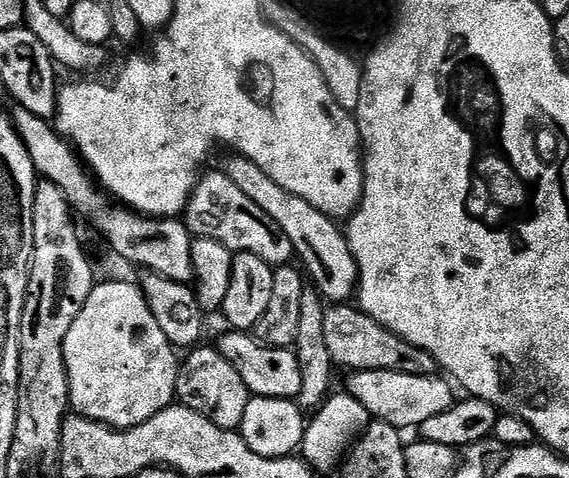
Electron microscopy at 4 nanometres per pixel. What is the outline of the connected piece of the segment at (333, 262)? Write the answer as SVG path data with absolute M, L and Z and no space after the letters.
M238 154L228 157L228 160L221 164L221 171L227 175L229 182L233 182L233 186L237 186L237 190L241 190L241 194L245 194L245 198L253 198L253 202L257 202L257 206L261 206L261 210L265 210L265 214L269 214L269 218L273 218L277 226L281 226L285 238L293 242L295 256L300 260L298 263L305 269L310 283L322 299L335 306L350 301L347 299L350 296L352 299L357 292L359 267L340 225L338 228L335 225L338 223L332 217L305 202L305 198L297 198L297 194L289 194L289 190L277 186L277 182L273 182L273 178L269 178L269 174L262 172L249 158Z

